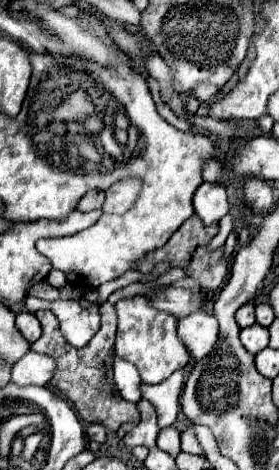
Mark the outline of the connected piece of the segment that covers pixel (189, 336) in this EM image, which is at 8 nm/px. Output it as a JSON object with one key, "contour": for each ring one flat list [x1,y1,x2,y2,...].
{"contour":[[195,310,177,320,177,336,195,360,201,360,211,352,213,344,217,342,217,332,217,318,205,310]]}

